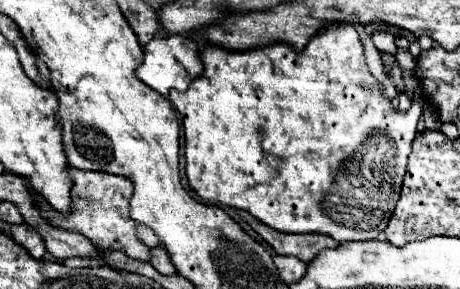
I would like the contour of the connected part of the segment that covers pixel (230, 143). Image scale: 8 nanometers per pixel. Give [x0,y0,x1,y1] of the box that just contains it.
[170,24,422,242]

